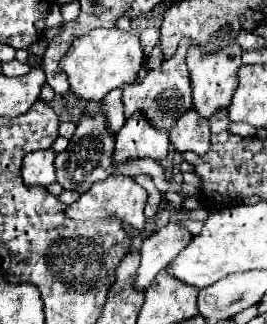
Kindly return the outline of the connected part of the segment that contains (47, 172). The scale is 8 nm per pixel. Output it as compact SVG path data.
M39 150L35 154L27 154L21 166L21 178L25 186L49 186L55 182L55 166L53 166L53 150Z

